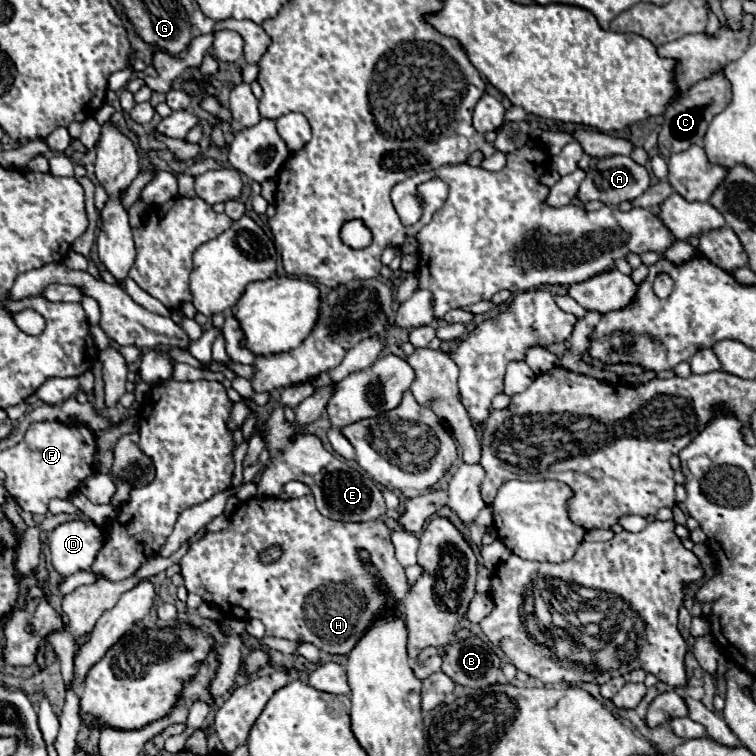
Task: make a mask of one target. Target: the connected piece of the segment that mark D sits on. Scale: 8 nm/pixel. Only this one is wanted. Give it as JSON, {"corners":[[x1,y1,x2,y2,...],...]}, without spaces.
{"corners":[[84,520,62,522,50,532,52,566,60,576,74,574,92,566,98,550,104,544,104,534,96,524]]}

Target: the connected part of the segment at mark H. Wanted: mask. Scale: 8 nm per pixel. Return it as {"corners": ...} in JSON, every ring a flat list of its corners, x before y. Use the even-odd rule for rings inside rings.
{"corners":[[312,494,294,500,252,498,242,502,230,516,228,528,208,532,188,548,180,560,180,568,186,590,216,606,222,616,234,620,258,618,264,622,270,636,292,642,298,638,332,656,348,656,348,652,352,652,352,648,360,642,360,636,364,636,380,614,400,612,400,602,412,588,404,566,400,566,394,556,390,530,382,520,340,522,326,518,316,510],[274,546,280,548,282,556,274,562,264,562,262,554],[362,550,370,554,370,562,362,560]]}

